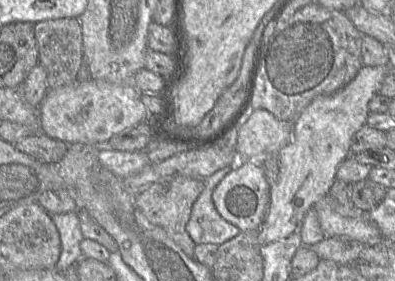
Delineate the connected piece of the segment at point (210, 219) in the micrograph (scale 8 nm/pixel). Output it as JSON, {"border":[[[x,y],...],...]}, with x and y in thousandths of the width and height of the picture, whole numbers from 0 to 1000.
{"border":[[[585,584],[516,637],[516,673],[486,733],[484,772],[471,804],[496,872],[532,865],[557,875],[610,826],[603,808],[559,772],[537,712],[544,665],[592,598],[595,584]]]}

